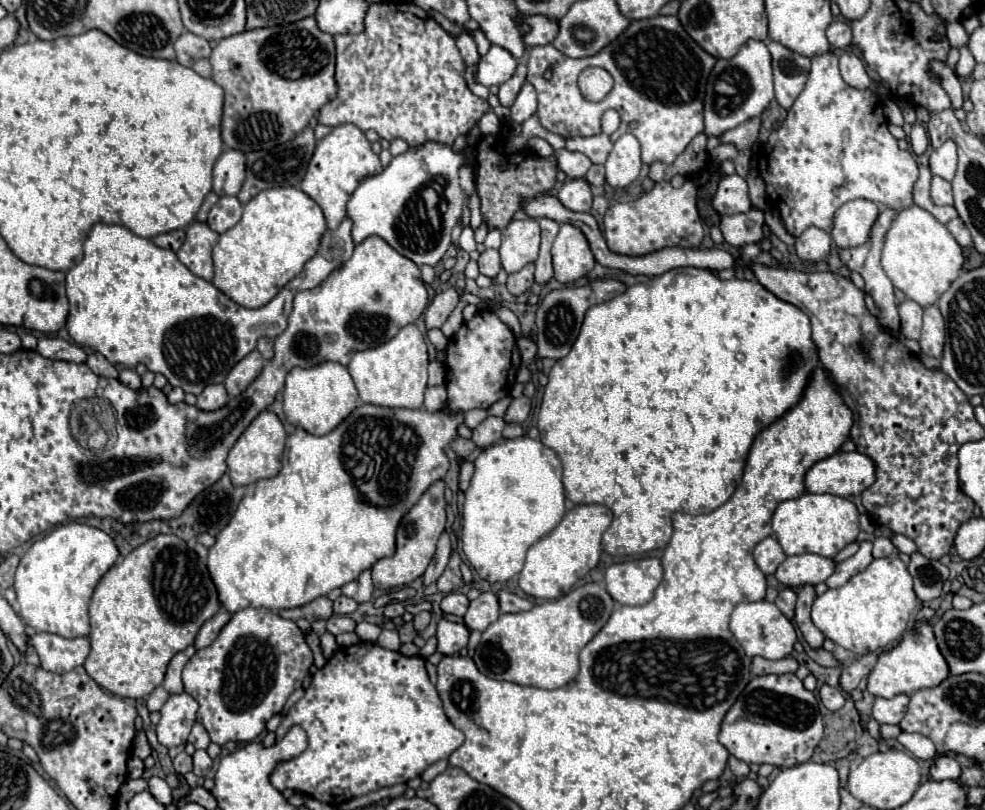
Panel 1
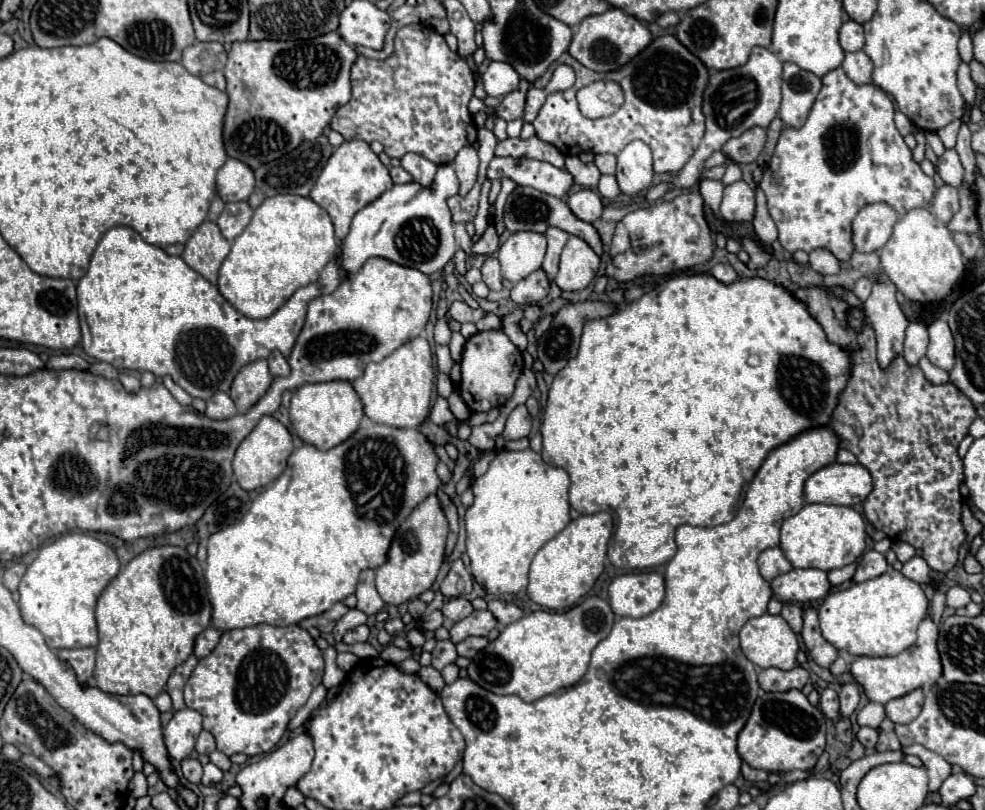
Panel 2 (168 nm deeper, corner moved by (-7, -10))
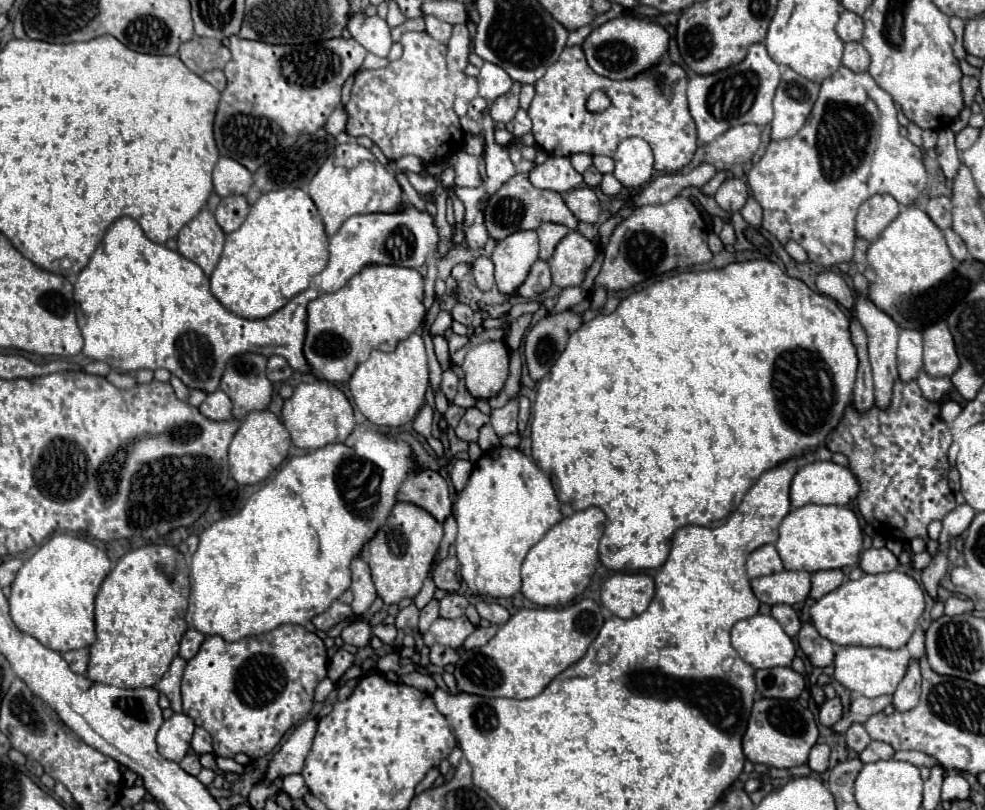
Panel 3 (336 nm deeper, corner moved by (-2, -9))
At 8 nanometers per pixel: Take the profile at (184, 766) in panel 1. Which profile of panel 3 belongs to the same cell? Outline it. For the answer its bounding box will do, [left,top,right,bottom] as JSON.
[179,752,201,776]

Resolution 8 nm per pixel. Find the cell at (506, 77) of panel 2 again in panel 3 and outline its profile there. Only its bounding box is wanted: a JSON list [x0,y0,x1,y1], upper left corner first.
[479,62,513,100]

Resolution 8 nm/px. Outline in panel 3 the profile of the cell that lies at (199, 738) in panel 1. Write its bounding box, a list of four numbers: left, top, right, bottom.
[191,728,213,754]

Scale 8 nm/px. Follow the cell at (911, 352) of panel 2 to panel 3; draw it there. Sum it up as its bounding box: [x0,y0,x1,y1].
[897,330,923,382]

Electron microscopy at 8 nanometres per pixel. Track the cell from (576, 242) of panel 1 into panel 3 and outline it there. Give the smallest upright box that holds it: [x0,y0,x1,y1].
[549,232,597,288]

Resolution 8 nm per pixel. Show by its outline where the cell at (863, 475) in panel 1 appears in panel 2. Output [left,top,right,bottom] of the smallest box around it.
[804,463,872,507]

